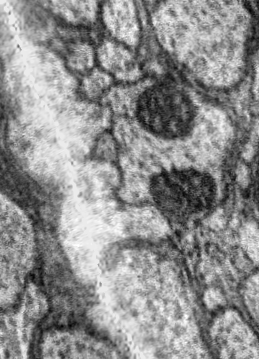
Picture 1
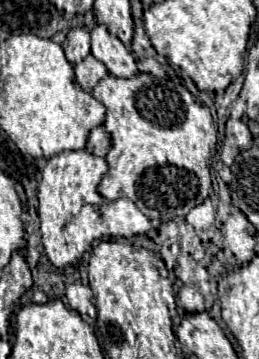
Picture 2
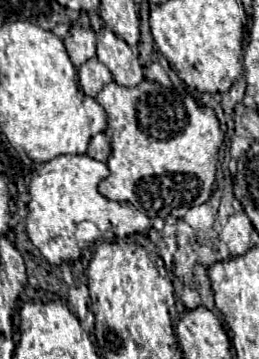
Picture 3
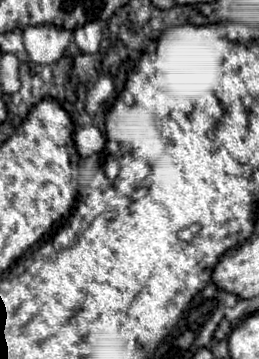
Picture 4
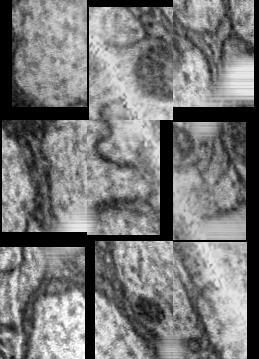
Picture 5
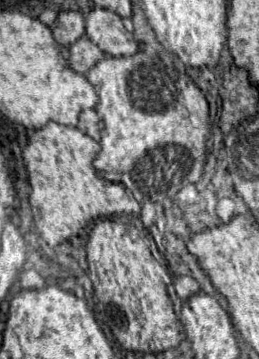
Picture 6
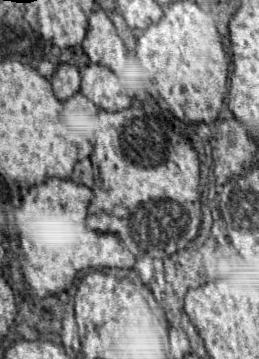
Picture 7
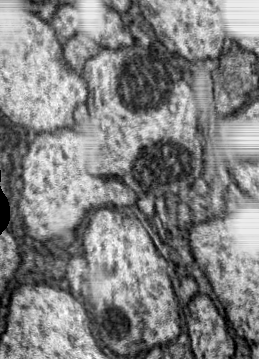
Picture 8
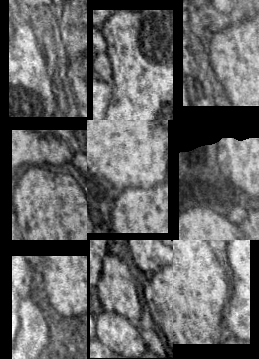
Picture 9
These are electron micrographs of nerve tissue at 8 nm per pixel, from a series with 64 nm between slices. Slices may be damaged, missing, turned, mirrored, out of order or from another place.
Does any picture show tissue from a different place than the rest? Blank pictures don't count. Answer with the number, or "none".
4

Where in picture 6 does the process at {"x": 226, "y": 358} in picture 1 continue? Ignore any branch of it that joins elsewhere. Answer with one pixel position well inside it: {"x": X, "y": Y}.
{"x": 212, "y": 331}

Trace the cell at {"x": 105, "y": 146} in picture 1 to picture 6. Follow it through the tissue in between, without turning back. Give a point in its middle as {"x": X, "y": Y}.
{"x": 89, "y": 119}

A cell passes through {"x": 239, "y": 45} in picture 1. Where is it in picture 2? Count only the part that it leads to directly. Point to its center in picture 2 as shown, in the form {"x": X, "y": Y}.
{"x": 203, "y": 28}

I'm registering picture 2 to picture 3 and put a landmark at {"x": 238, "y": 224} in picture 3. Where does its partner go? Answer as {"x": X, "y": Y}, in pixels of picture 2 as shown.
{"x": 240, "y": 223}

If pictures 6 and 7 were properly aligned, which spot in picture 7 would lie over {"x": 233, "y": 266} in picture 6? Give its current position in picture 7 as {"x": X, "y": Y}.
{"x": 228, "y": 327}

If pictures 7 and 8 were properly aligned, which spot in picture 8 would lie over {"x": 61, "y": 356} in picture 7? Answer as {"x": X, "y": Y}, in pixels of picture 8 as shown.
{"x": 69, "y": 300}

